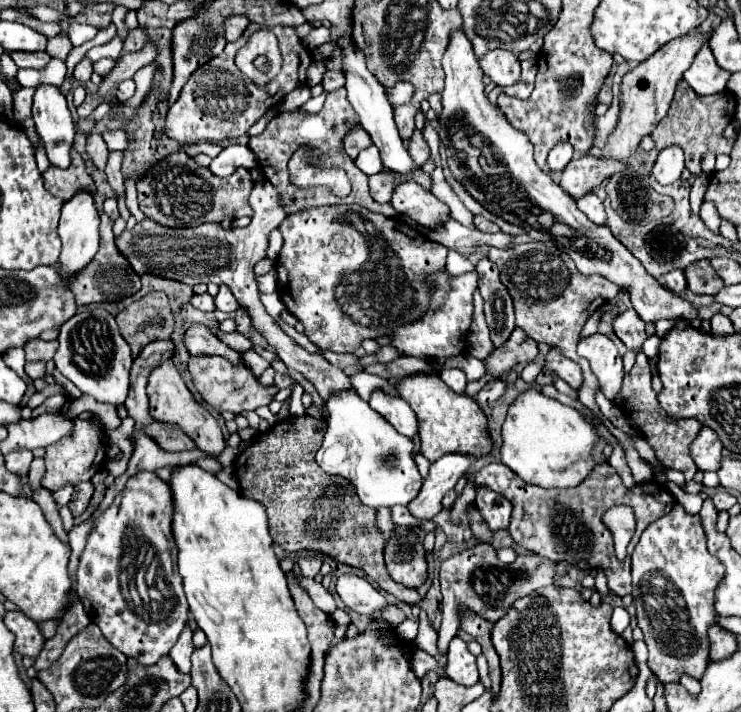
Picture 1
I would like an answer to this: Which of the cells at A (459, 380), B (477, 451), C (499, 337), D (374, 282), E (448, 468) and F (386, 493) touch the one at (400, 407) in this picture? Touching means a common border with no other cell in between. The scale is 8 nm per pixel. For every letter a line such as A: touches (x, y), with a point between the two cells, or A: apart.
A: apart
B: touches (412, 411)
C: apart
D: apart
E: apart
F: touches (387, 421)

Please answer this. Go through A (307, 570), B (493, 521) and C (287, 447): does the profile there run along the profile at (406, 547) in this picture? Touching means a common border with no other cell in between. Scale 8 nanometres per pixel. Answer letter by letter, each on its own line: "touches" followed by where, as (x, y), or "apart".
A: apart
B: apart
C: touches (390, 575)

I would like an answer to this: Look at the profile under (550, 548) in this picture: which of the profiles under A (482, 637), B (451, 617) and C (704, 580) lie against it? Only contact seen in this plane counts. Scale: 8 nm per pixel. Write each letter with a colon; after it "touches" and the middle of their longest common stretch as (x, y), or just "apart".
A: apart
B: touches (543, 557)
C: touches (649, 525)

